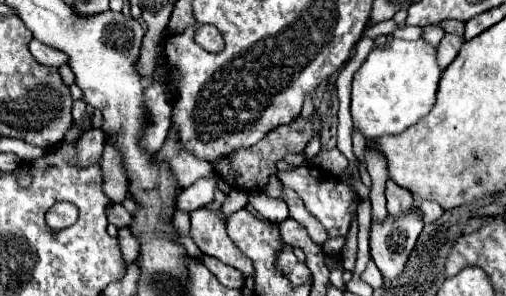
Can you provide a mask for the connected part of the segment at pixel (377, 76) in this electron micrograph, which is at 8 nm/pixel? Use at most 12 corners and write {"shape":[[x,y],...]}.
{"shape":[[425,40],[375,46],[353,76],[351,118],[377,140],[435,104]]}

